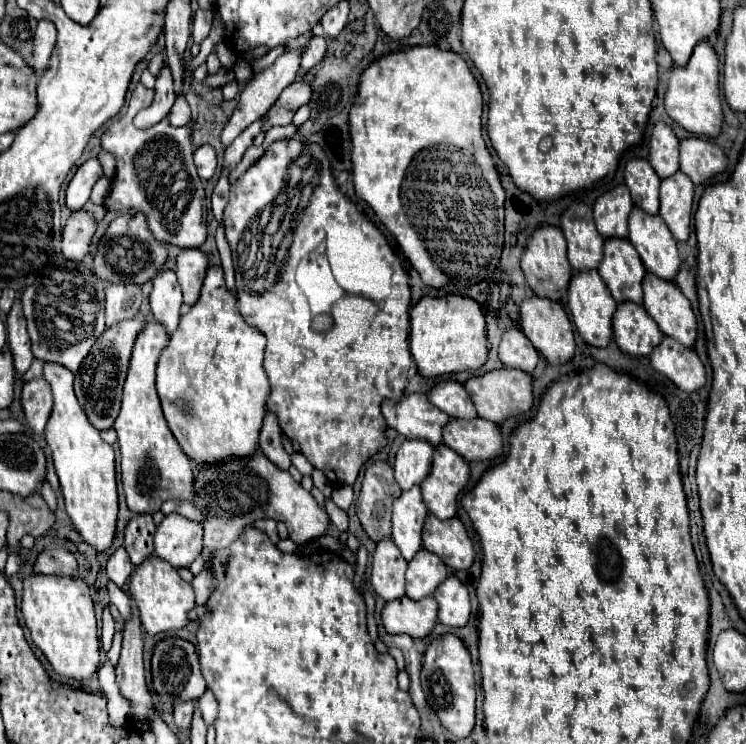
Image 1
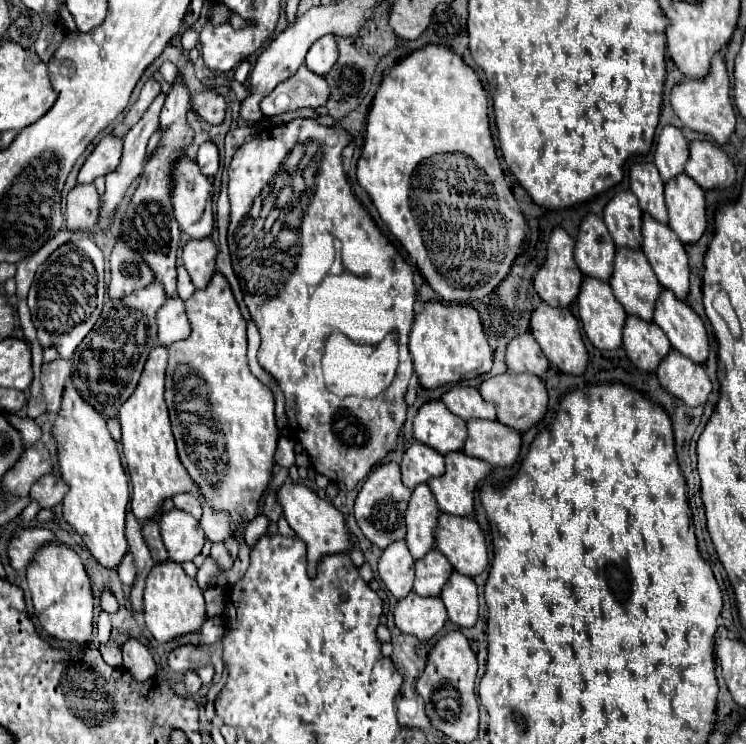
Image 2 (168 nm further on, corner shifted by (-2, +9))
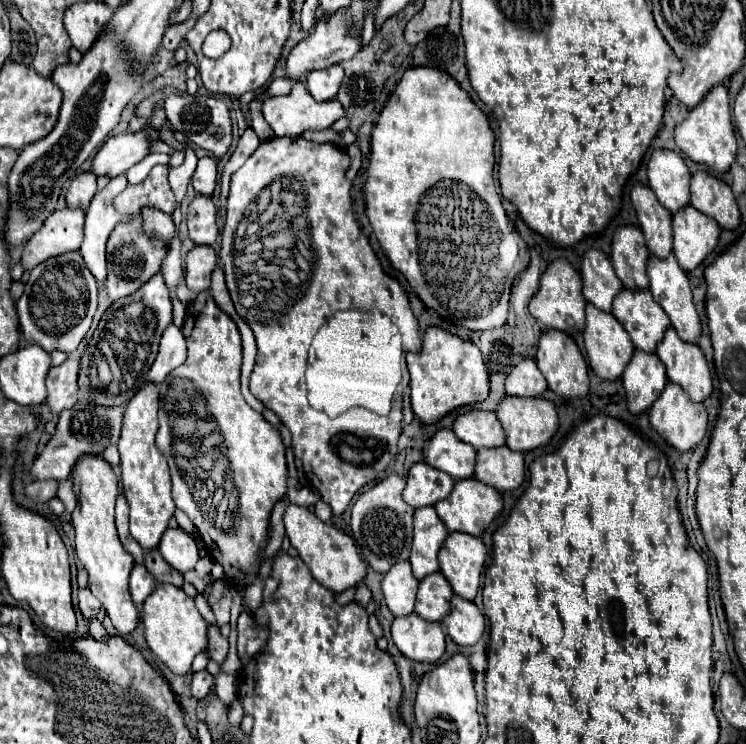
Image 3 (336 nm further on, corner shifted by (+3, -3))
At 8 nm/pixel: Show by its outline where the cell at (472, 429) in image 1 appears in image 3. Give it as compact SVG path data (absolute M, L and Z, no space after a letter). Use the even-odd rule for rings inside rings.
M507 446L479 448L477 450L475 478L493 486L495 490L515 490L525 478L525 462L521 452L513 452Z

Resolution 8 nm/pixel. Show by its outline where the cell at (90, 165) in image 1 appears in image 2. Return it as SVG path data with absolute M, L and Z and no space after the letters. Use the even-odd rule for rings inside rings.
M112 134L104 136L92 150L92 154L86 158L84 166L80 168L78 182L86 184L94 182L98 176L106 176L118 166L120 156L122 156L122 138L116 138Z

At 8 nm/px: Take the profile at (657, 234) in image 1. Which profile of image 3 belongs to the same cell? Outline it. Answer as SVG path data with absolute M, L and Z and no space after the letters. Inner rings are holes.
M673 252L667 258L659 258L659 256L651 254L649 262L647 262L647 276L649 276L649 290L653 294L653 300L665 310L665 314L671 320L671 326L677 330L681 340L697 342L699 332L701 332L701 324L699 324L699 316L697 316L697 310L691 300L691 286L689 286L687 274L677 264L677 258L673 256Z

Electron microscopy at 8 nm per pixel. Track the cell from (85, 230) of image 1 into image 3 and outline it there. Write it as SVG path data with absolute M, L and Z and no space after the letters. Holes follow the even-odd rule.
M91 172L79 174L79 176L71 182L71 186L69 186L67 194L65 194L67 208L87 210L89 204L91 204L91 200L93 200L93 196L95 196L95 192L97 192L95 180L97 180L97 178L95 178Z

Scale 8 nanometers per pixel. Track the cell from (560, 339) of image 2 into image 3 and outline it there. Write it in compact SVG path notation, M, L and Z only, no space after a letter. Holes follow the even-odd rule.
M545 330L537 342L537 366L545 376L549 388L563 398L583 398L589 392L587 364L575 344L575 340L561 330Z

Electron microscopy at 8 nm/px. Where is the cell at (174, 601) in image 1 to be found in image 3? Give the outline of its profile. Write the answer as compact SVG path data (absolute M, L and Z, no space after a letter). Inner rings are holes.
M159 584L143 602L141 622L145 628L145 640L151 652L175 674L191 670L193 658L207 646L207 622L197 612L195 602L181 588Z

